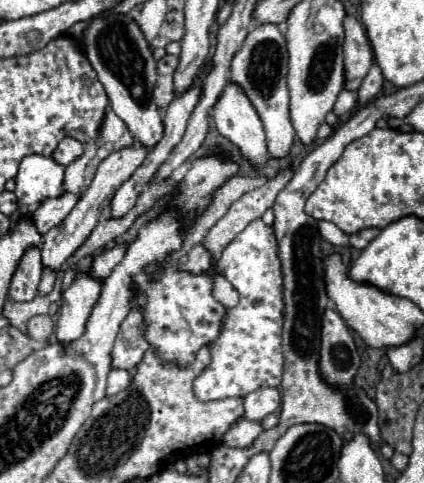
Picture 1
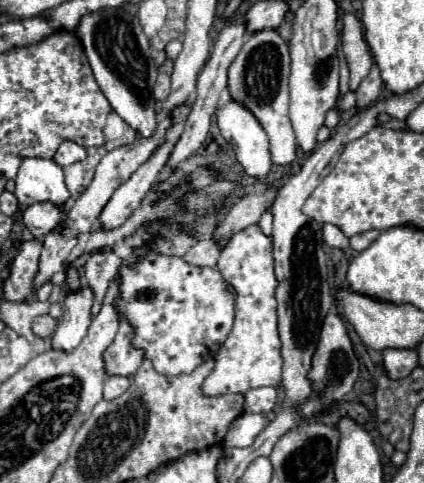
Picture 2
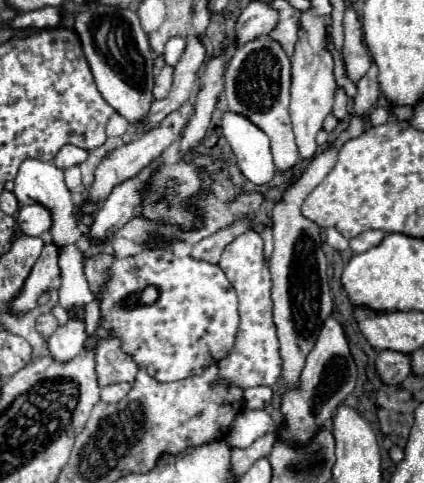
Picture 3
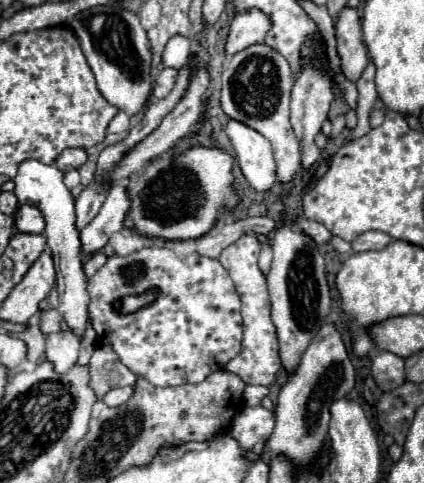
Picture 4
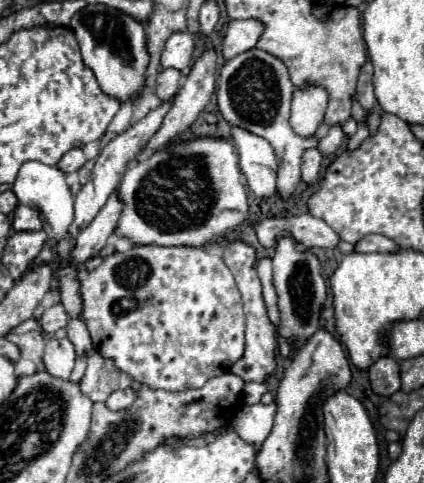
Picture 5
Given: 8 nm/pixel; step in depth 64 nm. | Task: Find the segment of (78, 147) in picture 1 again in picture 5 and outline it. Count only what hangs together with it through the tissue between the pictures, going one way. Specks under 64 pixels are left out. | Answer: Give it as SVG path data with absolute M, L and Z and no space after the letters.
M72 148L72 150L68 150L68 152L60 158L58 168L60 168L62 172L74 172L74 170L78 170L84 162L86 162L84 152L82 152L80 148Z

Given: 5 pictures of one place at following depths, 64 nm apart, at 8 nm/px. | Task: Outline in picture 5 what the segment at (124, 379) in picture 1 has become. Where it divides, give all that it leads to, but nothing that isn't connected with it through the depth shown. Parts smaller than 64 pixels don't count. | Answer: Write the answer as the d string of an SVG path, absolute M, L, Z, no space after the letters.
M126 388L126 390L116 390L110 394L110 398L106 400L106 406L110 410L124 410L128 408L136 398L136 392L132 388Z

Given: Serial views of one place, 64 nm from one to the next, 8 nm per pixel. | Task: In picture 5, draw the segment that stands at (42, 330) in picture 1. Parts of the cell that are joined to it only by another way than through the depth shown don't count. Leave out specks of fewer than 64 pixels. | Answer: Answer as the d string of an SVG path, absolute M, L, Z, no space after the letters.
M54 304L52 308L48 308L48 310L42 314L42 318L40 318L38 322L40 322L42 330L52 336L58 328L64 328L64 326L66 326L66 320L68 320L68 316L66 316L62 304Z

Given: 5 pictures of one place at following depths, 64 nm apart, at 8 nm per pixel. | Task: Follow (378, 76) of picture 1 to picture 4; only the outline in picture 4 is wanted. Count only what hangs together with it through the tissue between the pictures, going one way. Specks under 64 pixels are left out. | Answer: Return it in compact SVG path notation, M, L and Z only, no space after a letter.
M370 62L366 66L366 70L362 72L360 80L356 82L358 86L358 104L356 104L356 116L358 116L358 124L354 128L354 138L360 138L364 134L370 132L370 124L368 124L368 116L378 100L378 92L376 92L376 84L374 84L374 76L376 76L376 66Z

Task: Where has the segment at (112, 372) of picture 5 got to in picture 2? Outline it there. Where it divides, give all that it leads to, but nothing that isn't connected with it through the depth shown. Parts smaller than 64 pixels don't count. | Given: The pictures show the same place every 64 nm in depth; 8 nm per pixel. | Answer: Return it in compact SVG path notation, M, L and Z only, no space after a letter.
M122 320L114 342L104 352L106 372L110 376L112 374L130 376L130 374L136 374L142 360L144 360L144 350L134 346L134 326L128 320Z

